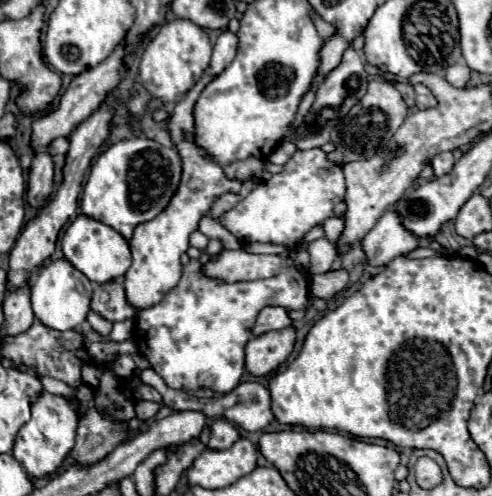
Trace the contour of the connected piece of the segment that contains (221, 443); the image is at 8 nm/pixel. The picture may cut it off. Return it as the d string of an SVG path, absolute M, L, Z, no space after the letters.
M214 419L210 425L210 441L208 441L208 449L230 449L234 445L234 441L240 437L238 431L234 429L234 425L226 419Z

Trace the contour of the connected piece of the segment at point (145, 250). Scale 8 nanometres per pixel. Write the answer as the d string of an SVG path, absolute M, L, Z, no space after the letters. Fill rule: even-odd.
M200 81L186 93L186 97L176 103L166 129L170 133L170 139L176 145L176 151L182 159L182 179L178 183L178 189L174 197L170 199L168 207L156 215L154 219L136 225L134 235L130 239L130 249L132 249L132 267L124 275L124 289L128 303L134 305L136 309L146 309L148 305L156 305L172 287L178 285L182 277L182 265L180 265L180 255L186 253L188 237L192 231L198 229L198 221L208 213L212 203L224 195L224 193L238 193L242 187L240 179L228 179L224 175L224 169L214 161L214 157L198 147L194 143L194 103L200 95L202 87Z

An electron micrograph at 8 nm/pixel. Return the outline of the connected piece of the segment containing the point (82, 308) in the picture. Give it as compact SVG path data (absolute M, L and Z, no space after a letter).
M56 259L48 267L40 269L38 277L32 283L34 315L50 329L68 331L82 325L90 311L90 299L92 299L92 283L66 259Z

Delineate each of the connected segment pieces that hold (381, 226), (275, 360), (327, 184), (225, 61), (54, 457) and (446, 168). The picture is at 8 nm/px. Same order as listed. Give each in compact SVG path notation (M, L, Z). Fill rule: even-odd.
M386 211L364 237L362 251L368 265L380 267L388 265L398 255L408 255L418 245L420 241L400 225L400 217L396 217L392 211Z
M292 327L252 337L246 345L246 371L256 377L272 373L278 365L282 365L290 357L294 341L296 331Z
M322 149L296 151L284 169L272 175L268 181L260 181L248 197L244 197L234 209L222 215L220 223L242 243L274 243L292 245L304 237L312 227L332 217L336 203L344 199L346 185L342 167L332 163Z
M222 31L218 35L218 41L216 41L214 53L212 53L212 61L208 65L208 71L210 71L208 77L214 79L218 73L222 73L232 63L232 59L236 57L236 47L238 47L238 39L234 33ZM212 71L214 71L214 75L212 75Z
M42 391L40 397L32 403L32 417L18 431L16 445L12 449L14 457L24 465L26 473L32 479L50 475L60 467L64 457L74 447L78 419L80 419L80 415L78 415L78 399L66 399L66 397Z
M450 151L436 155L434 161L432 161L432 167L434 167L436 177L442 177L444 173L450 173L452 167L454 167L454 155Z

